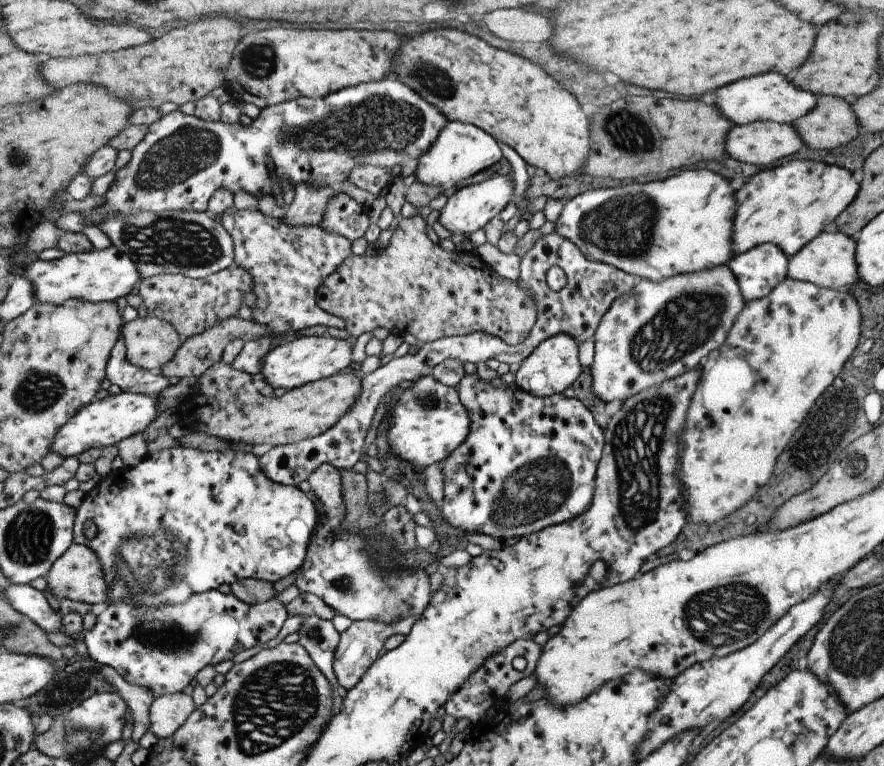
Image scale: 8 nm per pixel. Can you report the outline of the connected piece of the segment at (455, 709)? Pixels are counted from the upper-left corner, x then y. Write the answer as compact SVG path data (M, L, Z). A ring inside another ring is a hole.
M515 640L509 644L504 650L501 650L496 656L490 657L475 670L470 678L447 700L442 713L450 714L457 718L468 718L473 724L480 719L487 717L486 712L490 707L496 707L503 699L506 699L508 689L512 684L516 684L518 680L530 676L535 671L538 659L542 654L543 646L538 645L535 640ZM516 656L522 656L526 659L526 668L518 671L512 667L512 660Z

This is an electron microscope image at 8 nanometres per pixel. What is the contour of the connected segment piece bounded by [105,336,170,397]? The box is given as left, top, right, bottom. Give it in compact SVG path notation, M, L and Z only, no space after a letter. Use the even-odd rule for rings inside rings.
M121 336L110 353L105 373L111 384L120 386L125 393L156 397L170 386L168 379L157 371L149 371L128 362L125 342Z

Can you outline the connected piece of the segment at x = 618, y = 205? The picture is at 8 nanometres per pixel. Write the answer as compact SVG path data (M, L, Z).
M690 168L668 180L587 190L564 202L554 232L571 240L588 260L606 263L643 279L658 282L674 275L726 265L734 256L731 236L734 233L735 192L718 173Z

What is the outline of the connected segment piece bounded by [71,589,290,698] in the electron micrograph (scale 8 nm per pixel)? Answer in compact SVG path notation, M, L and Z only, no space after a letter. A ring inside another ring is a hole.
M212 589L205 593L194 593L185 603L174 606L146 607L110 602L104 612L97 614L96 625L92 630L84 630L71 638L76 641L83 639L89 656L100 666L108 665L130 684L148 687L156 698L182 692L205 666L215 666L223 660L232 660L238 652L254 648L256 644L266 644L268 640L276 638L289 615L287 605L276 600L276 596L269 601L249 605L238 600L232 592L223 594Z

